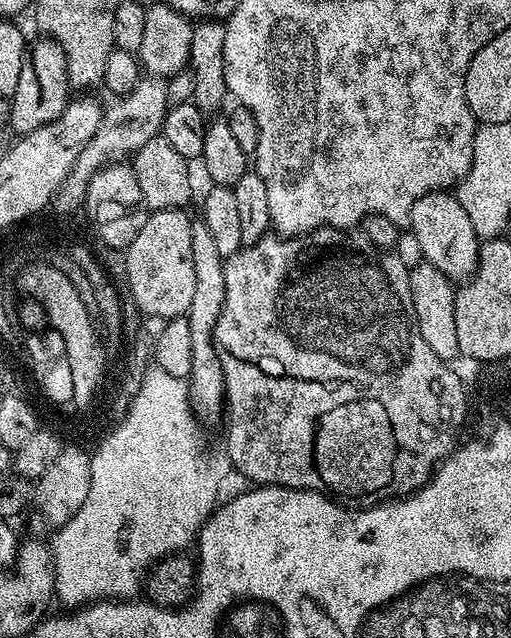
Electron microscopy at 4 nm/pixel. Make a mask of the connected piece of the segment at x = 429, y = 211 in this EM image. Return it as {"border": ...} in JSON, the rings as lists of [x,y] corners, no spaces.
{"border":[[[451,192],[428,193],[418,199],[418,203],[414,203],[412,208],[410,231],[418,235],[424,260],[438,267],[438,271],[452,278],[453,282],[463,282],[476,270],[482,241],[476,236],[474,223],[470,223],[462,203],[458,203],[458,199]]]}

